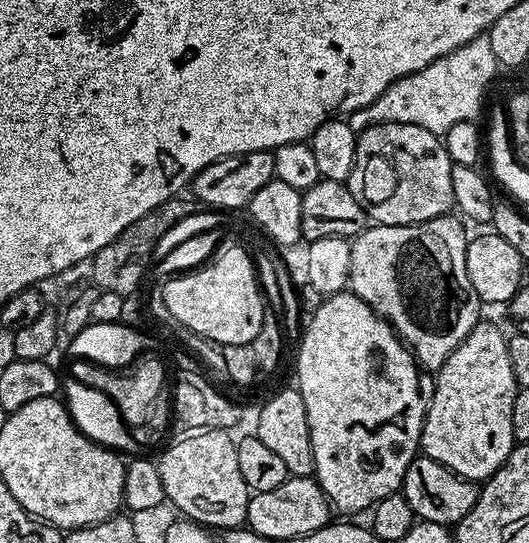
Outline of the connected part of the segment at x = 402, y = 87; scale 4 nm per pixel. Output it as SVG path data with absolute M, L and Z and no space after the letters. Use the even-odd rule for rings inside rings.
M487 34L479 35L477 39L454 49L446 57L426 65L426 69L396 79L370 106L351 112L346 121L350 129L358 133L365 131L370 125L405 123L422 125L422 129L430 129L430 133L443 136L450 125L477 118L480 102L483 101L496 71L498 72L498 64L494 49L490 49Z

